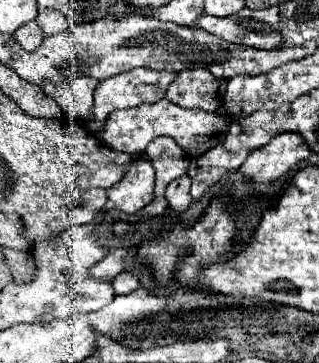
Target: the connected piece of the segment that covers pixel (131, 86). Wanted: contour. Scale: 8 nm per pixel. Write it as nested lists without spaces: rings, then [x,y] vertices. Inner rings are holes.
[[[132,69],[128,73],[122,73],[120,77],[112,77],[108,81],[100,81],[96,93],[94,93],[94,109],[90,113],[90,119],[86,121],[86,127],[92,133],[100,133],[104,129],[104,121],[108,115],[116,109],[128,109],[138,107],[144,103],[156,103],[166,97],[168,85],[174,81],[174,71],[156,71],[156,69]]]

